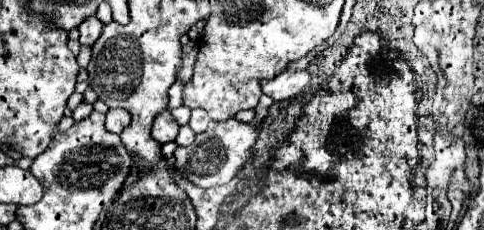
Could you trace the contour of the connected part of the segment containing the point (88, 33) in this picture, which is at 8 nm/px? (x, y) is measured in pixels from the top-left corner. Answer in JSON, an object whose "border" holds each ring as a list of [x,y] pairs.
{"border":[[[96,16],[86,18],[86,22],[82,22],[82,26],[78,26],[78,30],[80,30],[80,44],[92,46],[98,40],[98,36],[102,34],[102,26],[104,24]]]}

